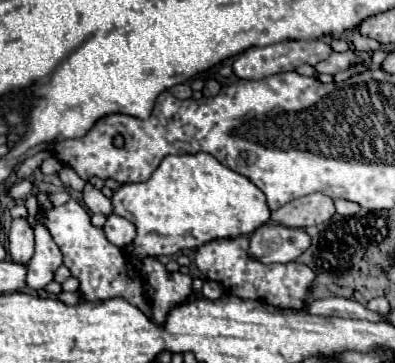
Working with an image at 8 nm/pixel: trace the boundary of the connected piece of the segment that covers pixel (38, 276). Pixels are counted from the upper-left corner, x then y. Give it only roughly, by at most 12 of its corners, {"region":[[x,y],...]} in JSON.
{"region":[[43,222],[35,226],[35,256],[27,286],[43,290],[63,254]]}

